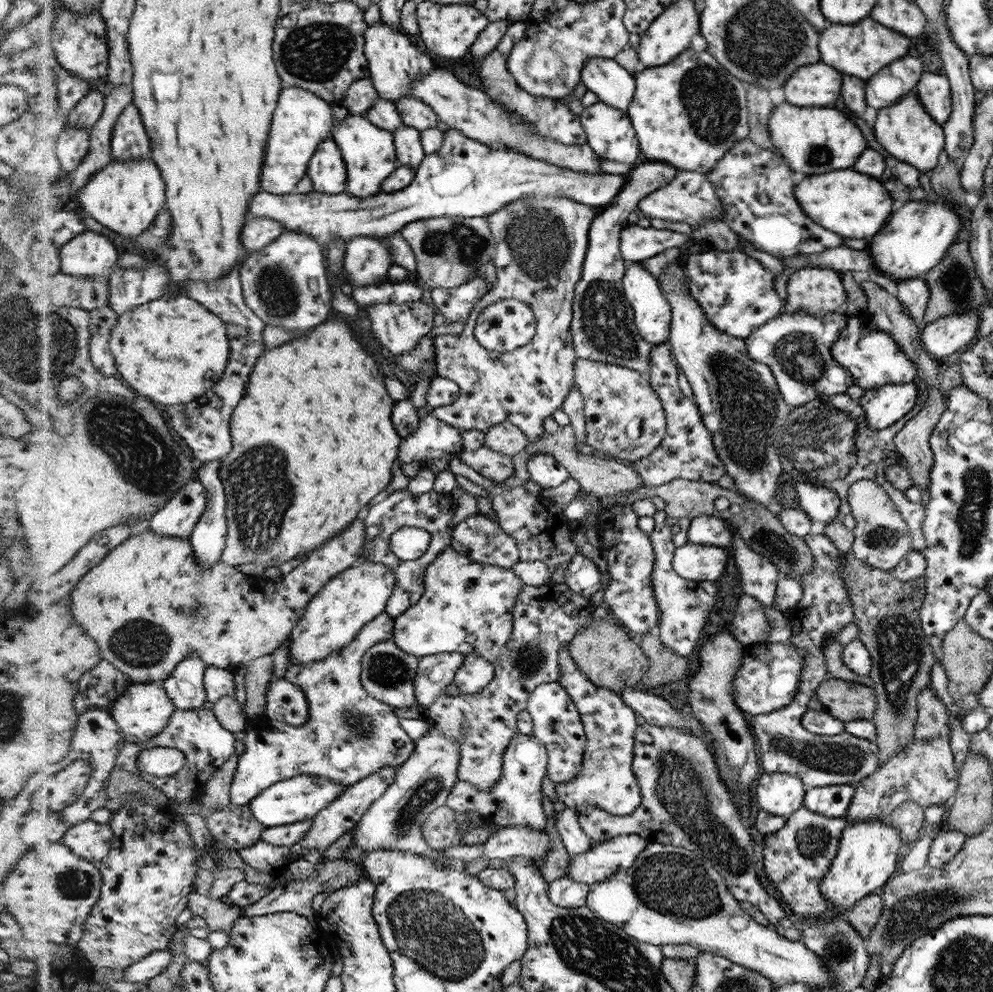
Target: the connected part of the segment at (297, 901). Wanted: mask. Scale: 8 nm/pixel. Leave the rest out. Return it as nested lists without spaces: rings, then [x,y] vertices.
[[[310,881],[294,882],[287,887],[281,887],[274,890],[266,898],[260,900],[252,906],[245,907],[243,916],[264,916],[267,914],[276,914],[277,912],[297,912],[306,918],[316,918],[317,914],[310,905],[312,899],[317,894],[324,893],[324,888]]]

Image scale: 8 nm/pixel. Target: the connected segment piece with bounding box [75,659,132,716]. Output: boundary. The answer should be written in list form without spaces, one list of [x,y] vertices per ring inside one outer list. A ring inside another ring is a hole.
[[[103,661],[83,676],[75,705],[81,716],[90,710],[111,709],[132,685],[132,679],[112,662]]]

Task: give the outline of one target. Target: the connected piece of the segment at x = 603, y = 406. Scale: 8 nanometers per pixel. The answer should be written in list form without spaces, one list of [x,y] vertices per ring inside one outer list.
[[[575,360],[575,385],[584,398],[585,444],[591,453],[618,461],[650,456],[667,434],[667,414],[657,391],[640,371],[620,365]]]

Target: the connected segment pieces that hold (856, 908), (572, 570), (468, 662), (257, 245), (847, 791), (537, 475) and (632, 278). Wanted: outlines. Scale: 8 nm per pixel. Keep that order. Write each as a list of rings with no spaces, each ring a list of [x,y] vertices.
[[[880,893],[869,895],[858,901],[850,910],[844,914],[844,918],[851,923],[862,938],[871,937],[874,926],[879,922],[883,912],[883,899]]]
[[[576,554],[567,564],[564,584],[571,586],[576,594],[589,597],[601,587],[598,565],[582,554]]]
[[[468,653],[464,662],[455,674],[454,684],[461,694],[480,693],[495,678],[495,665],[487,659]]]
[[[250,218],[243,230],[243,243],[254,254],[274,244],[285,232],[285,226],[274,218]]]
[[[833,785],[809,788],[804,797],[804,807],[828,818],[844,818],[852,797],[856,794],[856,785]]]
[[[536,454],[527,461],[530,473],[529,480],[539,484],[541,488],[556,488],[566,482],[570,476],[567,467],[562,466],[552,454]]]
[[[625,262],[622,289],[626,299],[631,303],[640,337],[654,346],[667,342],[671,335],[673,308],[668,303],[667,296],[663,294],[658,279],[644,267],[643,262]]]

